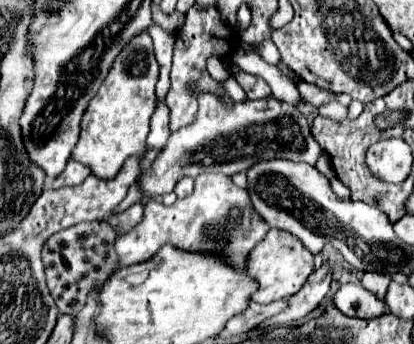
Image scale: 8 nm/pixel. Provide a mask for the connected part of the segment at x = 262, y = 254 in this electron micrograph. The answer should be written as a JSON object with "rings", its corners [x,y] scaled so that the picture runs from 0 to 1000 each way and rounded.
{"rings":[[[652,666],[647,683],[604,730],[594,770],[599,799],[628,823],[623,846],[609,858],[609,875],[657,881],[667,869],[700,863],[734,828],[744,799],[758,788],[758,741],[744,735],[744,724],[734,724],[734,712],[725,712],[725,701],[705,689],[705,677],[686,677],[681,666]]]}

